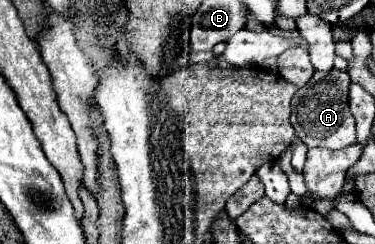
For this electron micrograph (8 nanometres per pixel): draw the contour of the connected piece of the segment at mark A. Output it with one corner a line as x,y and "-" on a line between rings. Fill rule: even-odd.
315,71
311,83
295,93
291,107
291,123
297,137
307,147
343,149
355,143
355,117
349,111
349,85
351,77
347,71

